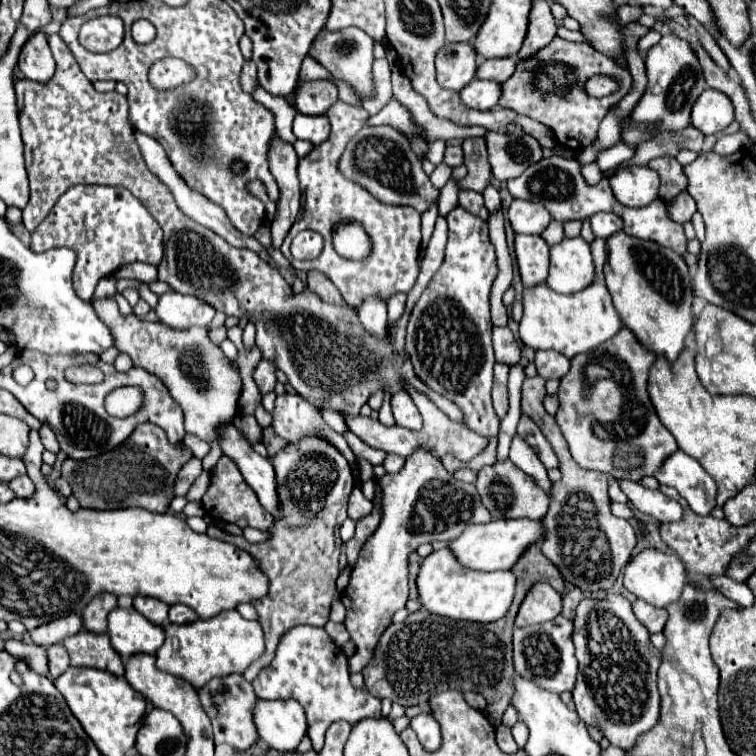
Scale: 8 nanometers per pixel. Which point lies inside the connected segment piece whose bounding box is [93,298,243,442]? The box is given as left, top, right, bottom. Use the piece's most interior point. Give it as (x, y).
(202, 380)

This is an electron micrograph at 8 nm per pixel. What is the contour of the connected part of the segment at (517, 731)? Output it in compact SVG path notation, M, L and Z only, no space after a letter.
M518 721L513 728L511 728L511 732L513 732L513 738L515 738L515 742L519 744L519 748L523 748L529 737L527 726L523 722Z

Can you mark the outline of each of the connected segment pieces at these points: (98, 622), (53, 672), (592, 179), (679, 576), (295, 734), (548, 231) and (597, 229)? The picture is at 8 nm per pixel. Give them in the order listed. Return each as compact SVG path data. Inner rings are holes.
M97 594L93 600L83 608L81 618L83 626L89 632L107 632L107 616L117 606L115 594Z
M53 644L47 648L47 652L49 652L49 676L51 680L55 680L69 668L69 656L63 644Z
M591 162L591 164L585 164L583 166L583 176L585 176L585 180L587 180L587 184L597 184L601 178L603 178L603 172L601 172L601 168L597 166L597 162Z
M645 548L627 564L625 574L623 574L623 584L637 598L643 598L645 602L649 602L653 606L665 608L681 598L681 592L687 584L685 566L679 560L679 556L669 556L667 552L657 550L657 548Z
M257 700L253 720L259 738L277 752L297 750L307 730L305 712L297 700Z
M551 220L551 224L545 228L545 232L543 232L541 236L545 238L545 242L547 242L549 246L561 242L561 240L563 240L563 224L557 222L557 220Z
M599 212L599 214L591 216L591 230L599 238L609 238L611 234L619 232L621 228L623 228L623 224L621 224L621 218L617 214Z

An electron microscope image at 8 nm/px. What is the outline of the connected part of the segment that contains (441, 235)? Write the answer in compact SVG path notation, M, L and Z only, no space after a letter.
M59 34L49 36L49 46L57 62L55 76L45 84L25 80L14 84L21 116L25 168L31 186L31 200L23 210L23 226L29 232L47 218L59 196L75 184L123 186L143 202L163 228L165 256L159 264L159 280L171 284L175 292L209 300L215 310L229 316L251 318L257 324L257 344L263 358L273 360L277 368L287 374L289 384L299 392L299 396L309 400L313 406L333 408L339 414L357 414L375 390L401 390L401 378L405 378L409 384L419 388L419 392L429 396L451 420L461 422L461 410L451 400L427 388L413 372L413 364L405 354L405 328L409 314L415 300L443 262L447 244L447 220L443 216L437 216L419 278L407 294L405 312L395 326L393 342L389 342L391 356L377 356L377 340L361 328L353 308L331 306L311 290L295 296L279 270L269 266L255 252L233 248L209 228L187 218L177 208L171 190L147 168L133 136L135 128L129 120L127 98L119 92L97 92Z

